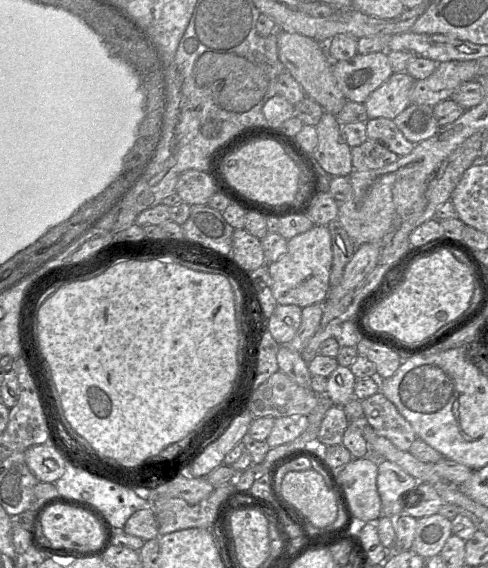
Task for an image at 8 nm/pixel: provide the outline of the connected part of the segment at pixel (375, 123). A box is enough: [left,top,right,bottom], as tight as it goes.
[365,117,415,157]

